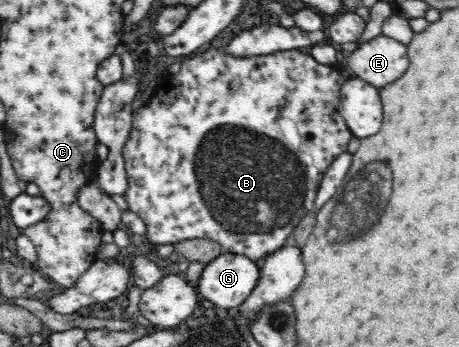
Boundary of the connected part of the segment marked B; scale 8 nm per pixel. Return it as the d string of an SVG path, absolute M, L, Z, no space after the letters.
M214 46L203 54L182 62L180 71L172 75L166 83L159 84L150 102L136 110L132 120L132 131L123 148L128 178L128 187L123 197L128 210L142 218L149 243L159 246L182 243L188 239L209 239L217 243L223 253L243 255L250 261L260 263L267 255L290 241L296 226L315 209L315 200L323 175L341 153L348 152L348 143L353 136L339 112L339 97L342 84L345 83L340 72L335 65L320 65L309 53L297 49L240 58L227 55L221 48Z

